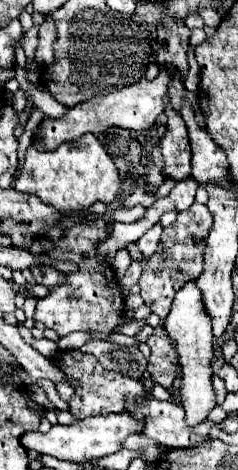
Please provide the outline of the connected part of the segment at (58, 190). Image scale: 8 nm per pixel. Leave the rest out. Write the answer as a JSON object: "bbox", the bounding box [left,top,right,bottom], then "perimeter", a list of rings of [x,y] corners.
{"bbox":[16,134,120,214],"perimeter":[[[86,134],[74,142],[66,142],[52,152],[38,152],[32,144],[26,150],[22,176],[16,190],[38,196],[44,204],[54,206],[62,214],[84,214],[92,204],[110,204],[120,192],[120,176],[114,160],[94,134]]]}

